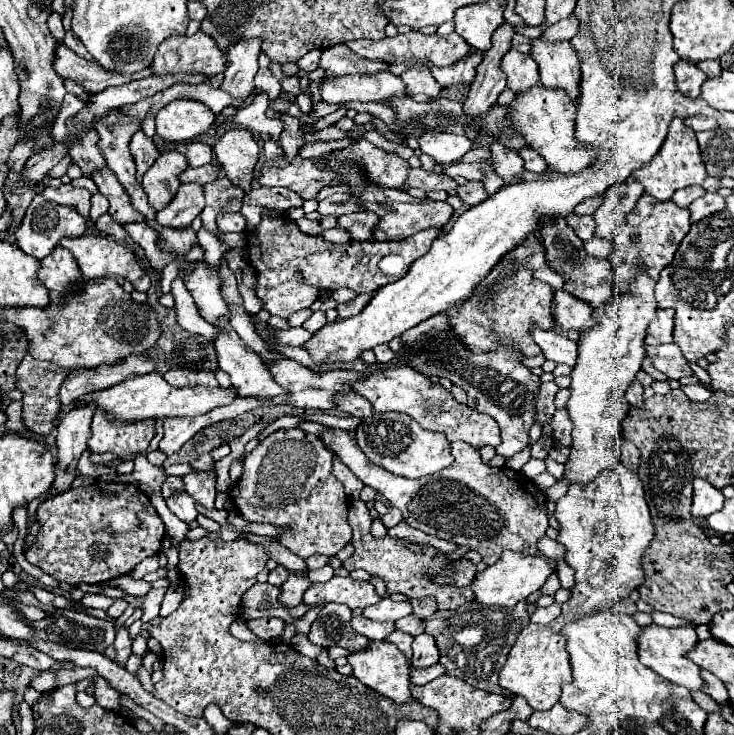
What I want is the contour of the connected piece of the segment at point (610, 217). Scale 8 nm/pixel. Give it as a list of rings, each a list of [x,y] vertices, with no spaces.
[[[627,180],[623,184],[611,186],[605,192],[603,204],[593,214],[593,220],[597,224],[595,234],[601,238],[613,238],[613,234],[617,232],[617,226],[633,210],[641,194],[643,194],[643,186],[637,180]]]

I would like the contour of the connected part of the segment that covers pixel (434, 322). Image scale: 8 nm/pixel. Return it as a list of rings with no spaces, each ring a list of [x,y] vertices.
[[[447,312],[435,314],[425,322],[419,322],[415,328],[409,328],[401,334],[401,350],[405,350],[405,358],[409,358],[409,366],[427,378],[449,378],[455,386],[463,388],[469,396],[469,406],[473,406],[481,414],[489,414],[501,428],[501,446],[497,446],[497,454],[503,458],[511,458],[519,450],[529,444],[529,428],[535,424],[535,398],[539,390],[539,376],[533,376],[529,368],[521,364],[521,350],[515,346],[499,346],[489,354],[473,354],[473,350],[465,350],[465,344],[451,334],[451,322]]]

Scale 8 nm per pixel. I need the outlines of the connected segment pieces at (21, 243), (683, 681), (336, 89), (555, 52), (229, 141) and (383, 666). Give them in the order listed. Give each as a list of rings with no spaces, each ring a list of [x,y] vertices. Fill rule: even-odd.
[[[35,196],[33,202],[29,204],[27,212],[25,212],[25,218],[21,220],[21,226],[15,230],[15,238],[17,238],[17,246],[25,254],[31,254],[31,256],[41,260],[41,258],[49,256],[49,252],[53,252],[55,246],[59,246],[61,238],[65,238],[65,236],[83,236],[85,228],[87,228],[87,222],[75,208],[49,202],[43,196]]]
[[[649,624],[645,628],[641,628],[641,634],[637,636],[637,644],[639,644],[639,660],[641,664],[645,664],[647,668],[651,668],[653,672],[657,672],[659,676],[663,676],[665,680],[685,686],[687,690],[701,690],[703,688],[703,680],[699,676],[699,666],[693,664],[685,652],[689,652],[697,642],[697,634],[693,626],[675,626],[675,628],[665,628],[659,624]]]
[[[383,70],[381,74],[357,74],[357,76],[345,76],[345,78],[325,78],[319,84],[321,98],[325,102],[387,102],[393,96],[405,96],[405,86],[399,76],[393,76],[389,70]]]
[[[535,38],[531,40],[531,56],[539,64],[545,88],[563,88],[571,100],[579,96],[579,58],[569,40],[545,42],[545,38]]]
[[[243,128],[229,130],[213,146],[213,152],[227,178],[245,192],[251,192],[253,168],[259,158],[259,144],[253,138],[253,132]]]
[[[369,642],[367,648],[359,650],[359,652],[351,652],[347,656],[349,664],[353,666],[353,676],[357,680],[361,680],[365,686],[373,688],[375,692],[391,698],[395,704],[405,704],[411,700],[411,680],[409,680],[409,664],[407,658],[397,650],[397,646],[393,646],[391,642]]]

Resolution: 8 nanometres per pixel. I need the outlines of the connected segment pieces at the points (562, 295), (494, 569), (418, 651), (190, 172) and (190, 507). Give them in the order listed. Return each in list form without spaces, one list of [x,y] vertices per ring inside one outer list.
[[[563,290],[555,292],[555,304],[555,320],[563,330],[575,330],[583,334],[597,324],[593,318],[593,308]]]
[[[505,552],[499,558],[499,562],[495,562],[493,566],[487,566],[483,572],[479,572],[473,578],[471,590],[475,594],[475,600],[483,606],[513,608],[517,602],[525,600],[529,594],[539,590],[551,574],[553,574],[553,566],[543,556],[527,556],[521,552]]]
[[[419,634],[413,640],[413,658],[411,658],[415,668],[427,668],[439,662],[439,650],[435,646],[435,640],[429,634]]]
[[[205,164],[205,166],[201,166],[201,168],[187,168],[187,170],[179,176],[179,180],[181,180],[183,184],[187,184],[187,182],[207,184],[207,182],[213,182],[217,176],[219,176],[219,168],[217,168],[215,164]]]
[[[185,490],[175,492],[173,496],[169,496],[167,498],[167,506],[183,522],[191,522],[191,520],[197,518],[195,502],[193,502],[193,498],[189,498],[189,494],[185,494]]]

